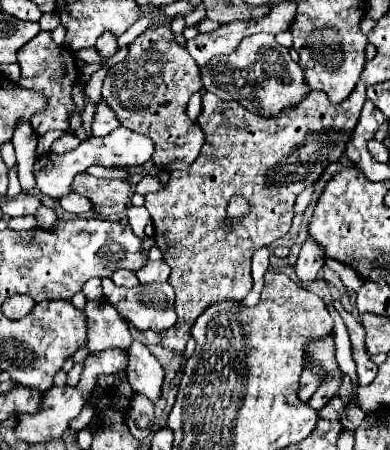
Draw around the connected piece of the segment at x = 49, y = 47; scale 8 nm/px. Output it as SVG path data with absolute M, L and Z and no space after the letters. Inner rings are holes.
M39 32L31 42L27 42L27 46L23 46L23 50L19 50L17 54L17 62L21 66L21 80L19 84L27 90L35 90L35 92L43 92L47 98L47 106L45 110L41 110L39 114L31 116L31 126L33 130L43 136L49 130L69 130L69 118L73 114L79 114L75 102L73 102L73 86L77 82L79 76L79 68L75 64L73 54L65 48L53 42L51 32Z

